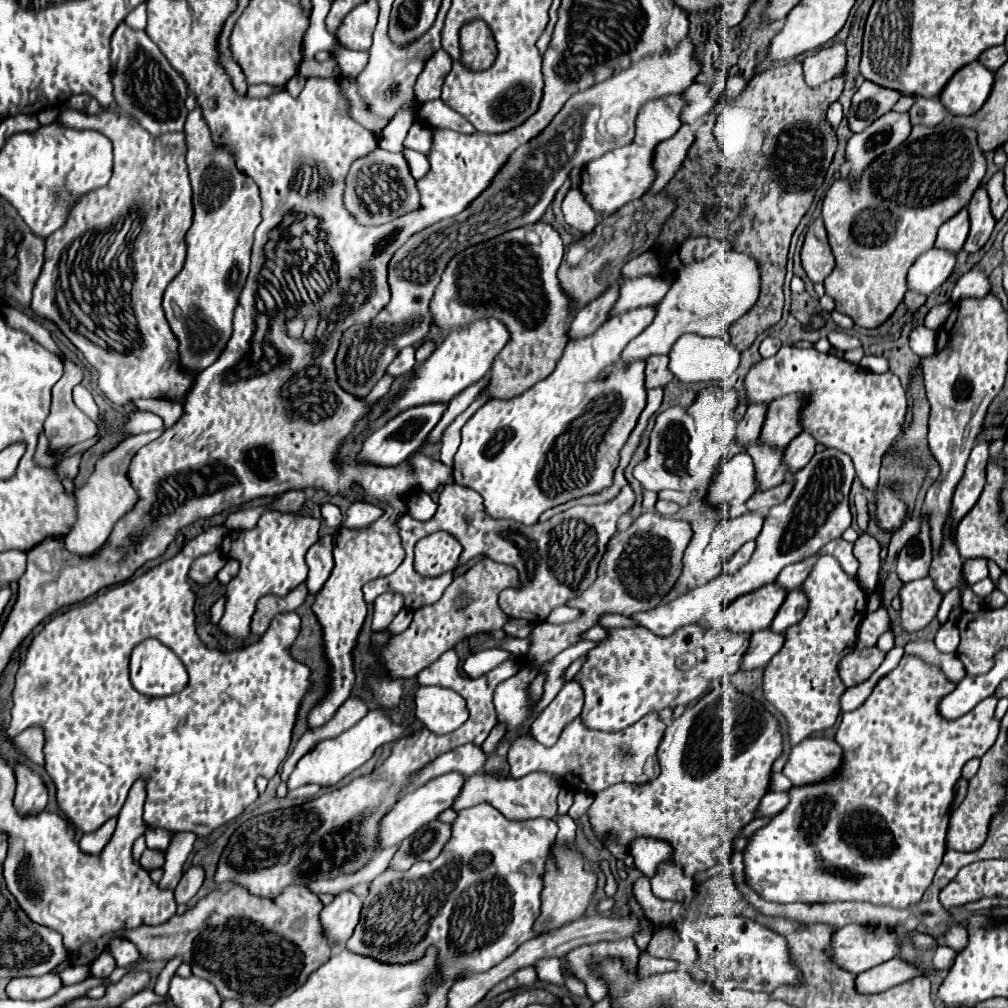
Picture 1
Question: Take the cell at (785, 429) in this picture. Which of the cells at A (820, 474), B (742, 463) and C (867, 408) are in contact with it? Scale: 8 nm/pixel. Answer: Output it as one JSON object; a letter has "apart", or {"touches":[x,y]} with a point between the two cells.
{"A":"apart","B":"apart","C":{"touches":[800,409]}}

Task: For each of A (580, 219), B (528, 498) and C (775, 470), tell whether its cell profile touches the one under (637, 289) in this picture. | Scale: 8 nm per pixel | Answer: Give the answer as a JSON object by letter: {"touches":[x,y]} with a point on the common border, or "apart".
{"A":"apart","B":{"touches":[632,309]},"C":"apart"}

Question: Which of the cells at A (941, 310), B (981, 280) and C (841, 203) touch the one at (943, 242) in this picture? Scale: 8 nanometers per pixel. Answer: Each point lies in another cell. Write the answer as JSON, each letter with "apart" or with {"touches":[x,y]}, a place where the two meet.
{"A":"apart","B":"apart","C":{"touches":[946,221]}}

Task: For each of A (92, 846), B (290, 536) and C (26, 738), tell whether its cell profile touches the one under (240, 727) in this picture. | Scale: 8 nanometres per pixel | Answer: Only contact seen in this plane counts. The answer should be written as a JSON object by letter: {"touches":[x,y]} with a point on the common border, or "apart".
{"A":{"touches":[101,825]},"B":{"touches":[222,539]},"C":{"touches":[44,736]}}

